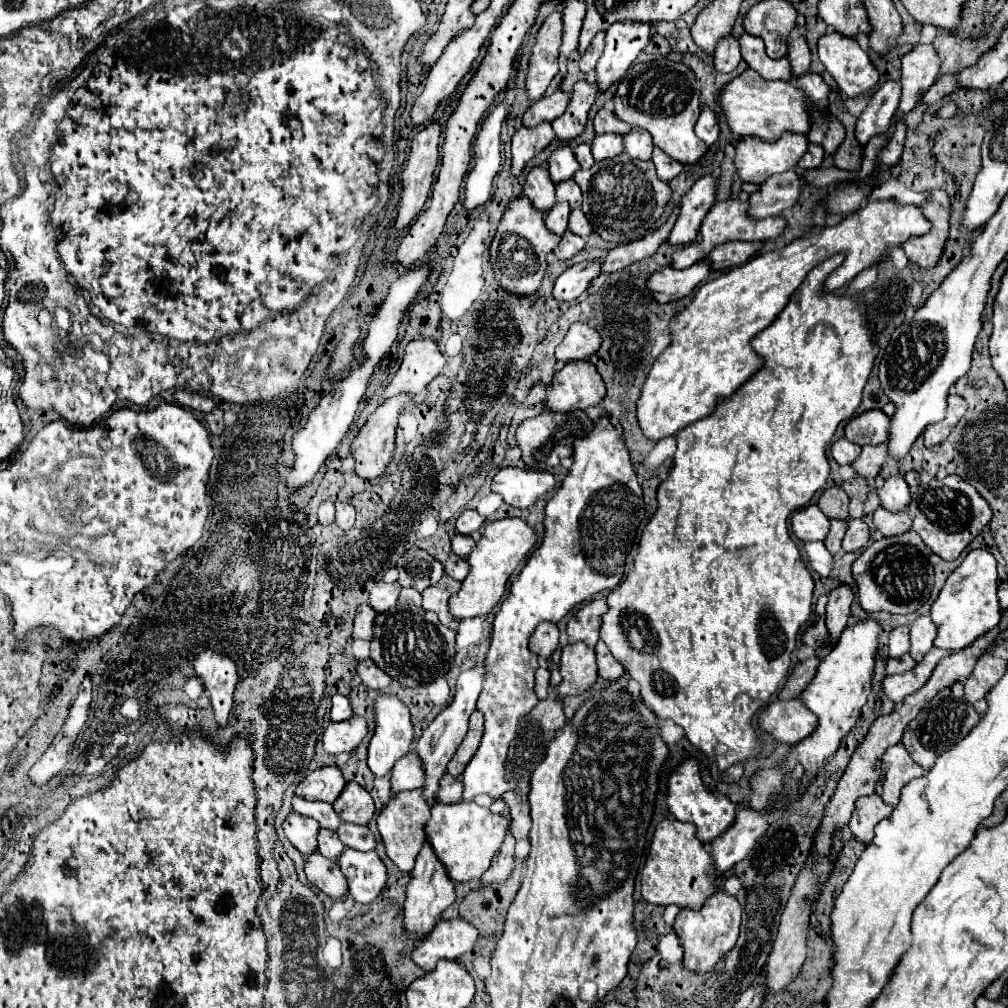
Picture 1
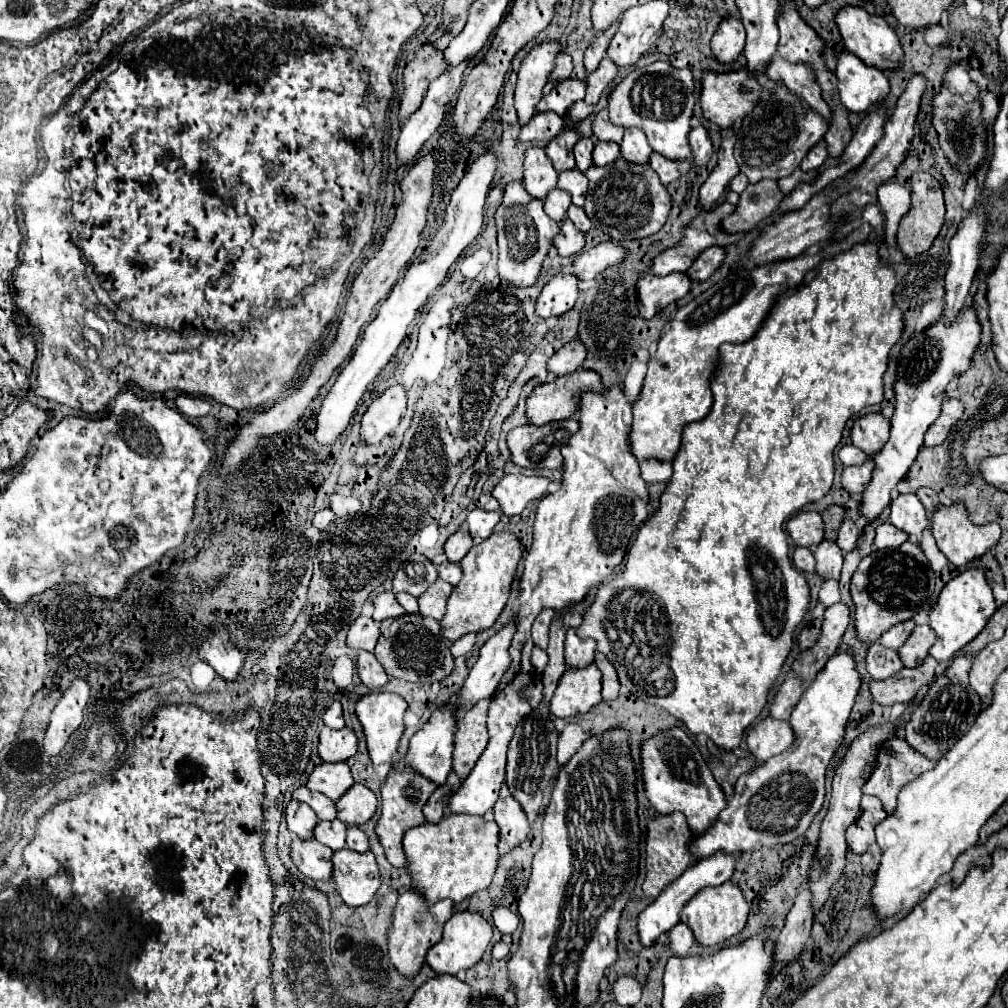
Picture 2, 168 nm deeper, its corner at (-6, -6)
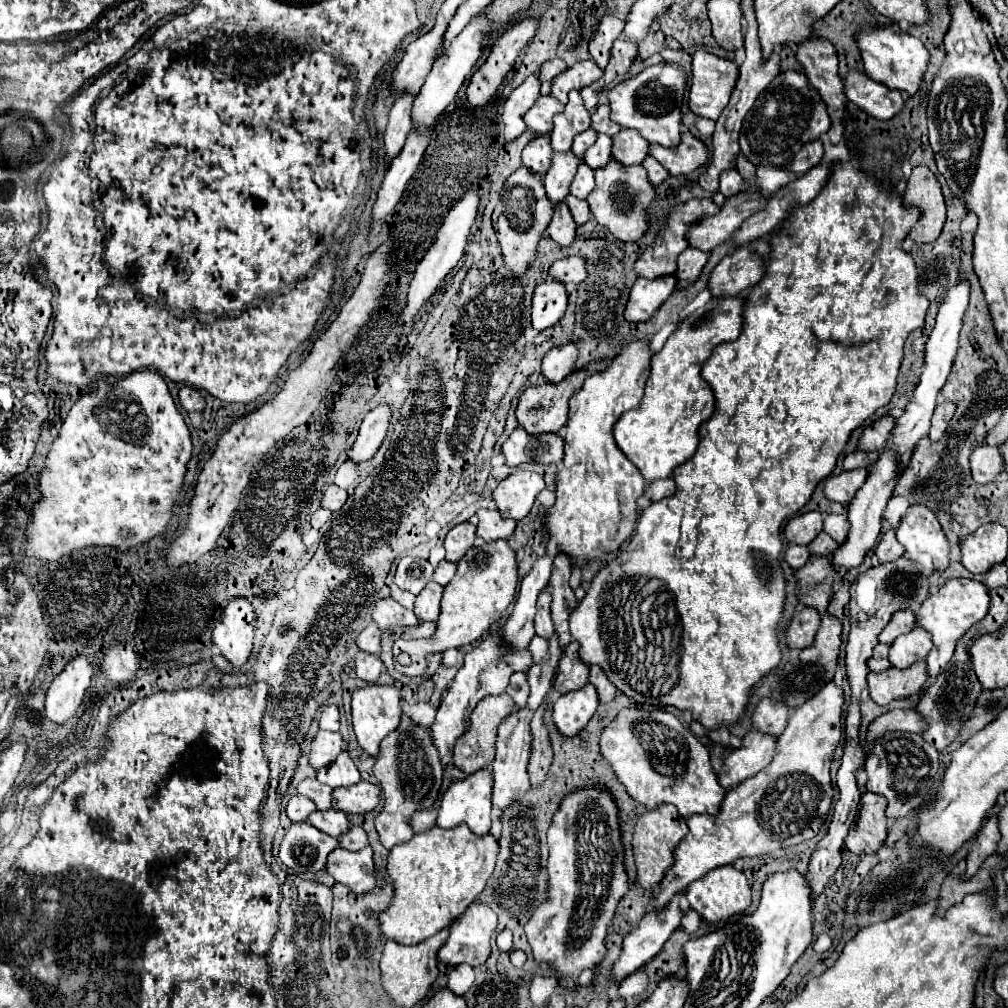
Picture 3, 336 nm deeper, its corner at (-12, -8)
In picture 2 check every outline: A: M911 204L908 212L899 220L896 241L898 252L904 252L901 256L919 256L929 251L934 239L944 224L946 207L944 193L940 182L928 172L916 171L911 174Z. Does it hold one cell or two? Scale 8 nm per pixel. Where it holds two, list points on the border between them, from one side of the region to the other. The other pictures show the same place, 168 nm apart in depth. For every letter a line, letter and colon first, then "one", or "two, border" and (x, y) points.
A: one

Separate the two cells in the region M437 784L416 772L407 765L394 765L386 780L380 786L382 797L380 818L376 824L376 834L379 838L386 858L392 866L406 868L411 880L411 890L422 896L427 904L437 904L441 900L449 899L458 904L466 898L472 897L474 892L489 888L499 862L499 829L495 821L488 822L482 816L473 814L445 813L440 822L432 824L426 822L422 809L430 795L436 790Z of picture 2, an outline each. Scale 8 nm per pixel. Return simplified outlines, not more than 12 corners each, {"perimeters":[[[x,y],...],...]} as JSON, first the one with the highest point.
{"perimeters":[[[394,765],[380,786],[376,824],[386,858],[406,867],[402,840],[425,824],[437,784]],[[447,812],[404,834],[411,890],[458,904],[489,888],[495,821]]]}

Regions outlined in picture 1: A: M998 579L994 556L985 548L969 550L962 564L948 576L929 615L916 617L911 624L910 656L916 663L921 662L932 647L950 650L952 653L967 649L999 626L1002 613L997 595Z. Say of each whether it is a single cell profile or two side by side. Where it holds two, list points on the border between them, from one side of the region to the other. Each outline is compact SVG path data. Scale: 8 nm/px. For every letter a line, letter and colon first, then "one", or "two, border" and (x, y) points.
A: two, border (928, 615), (936, 626), (934, 646)

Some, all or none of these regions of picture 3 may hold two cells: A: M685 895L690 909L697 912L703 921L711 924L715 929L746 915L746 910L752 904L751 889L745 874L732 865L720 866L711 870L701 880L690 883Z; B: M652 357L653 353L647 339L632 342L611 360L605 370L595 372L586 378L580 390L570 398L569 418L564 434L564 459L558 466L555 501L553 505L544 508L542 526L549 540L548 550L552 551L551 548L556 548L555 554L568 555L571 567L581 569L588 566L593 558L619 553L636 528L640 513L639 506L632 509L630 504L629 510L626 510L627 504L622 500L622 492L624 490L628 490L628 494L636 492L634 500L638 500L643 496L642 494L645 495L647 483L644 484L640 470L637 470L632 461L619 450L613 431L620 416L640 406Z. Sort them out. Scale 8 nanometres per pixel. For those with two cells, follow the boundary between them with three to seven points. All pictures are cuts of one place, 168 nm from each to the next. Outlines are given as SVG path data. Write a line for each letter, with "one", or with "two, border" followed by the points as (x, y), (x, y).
A: one
B: one

